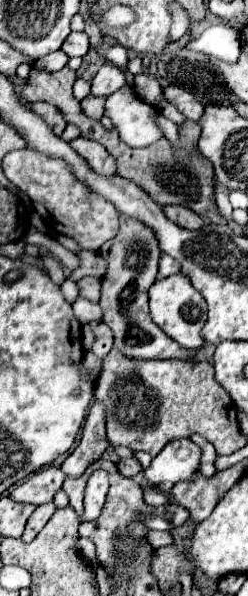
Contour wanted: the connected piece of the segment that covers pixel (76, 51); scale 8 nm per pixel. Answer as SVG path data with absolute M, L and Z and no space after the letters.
M71 33L61 49L69 57L83 57L89 51L89 37L85 33Z

